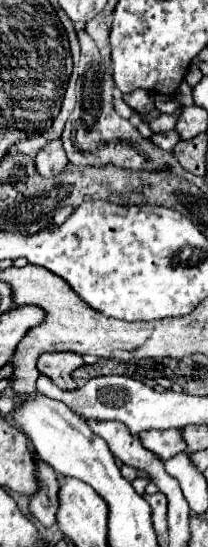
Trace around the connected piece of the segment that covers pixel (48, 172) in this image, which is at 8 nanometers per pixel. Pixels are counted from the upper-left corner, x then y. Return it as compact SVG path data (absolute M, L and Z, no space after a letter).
M53 140L51 144L47 144L35 156L35 164L37 164L37 174L43 178L55 178L57 174L61 174L67 166L67 156L61 146L61 140Z

